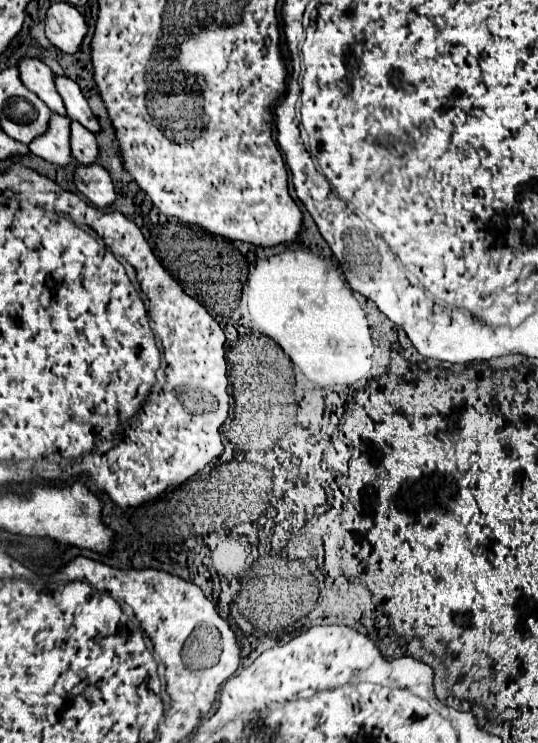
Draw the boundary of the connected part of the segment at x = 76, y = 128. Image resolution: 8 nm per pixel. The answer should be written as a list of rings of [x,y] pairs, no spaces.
[[[72,122],[72,156],[80,166],[90,166],[98,160],[98,144],[96,144],[96,136],[82,128],[82,124]]]

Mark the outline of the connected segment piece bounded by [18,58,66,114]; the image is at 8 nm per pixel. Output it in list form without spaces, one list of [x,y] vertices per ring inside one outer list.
[[[24,58],[24,60],[20,60],[18,70],[20,70],[20,78],[28,90],[32,90],[52,112],[66,114],[64,102],[54,86],[54,72],[42,60]]]

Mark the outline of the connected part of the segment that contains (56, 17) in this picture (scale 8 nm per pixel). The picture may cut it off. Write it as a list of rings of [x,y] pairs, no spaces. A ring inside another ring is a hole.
[[[56,2],[48,8],[46,36],[58,50],[66,54],[80,52],[86,34],[88,34],[88,24],[72,4]]]

